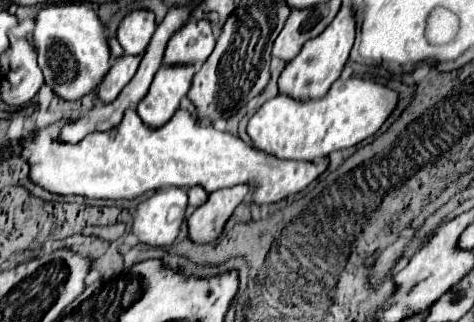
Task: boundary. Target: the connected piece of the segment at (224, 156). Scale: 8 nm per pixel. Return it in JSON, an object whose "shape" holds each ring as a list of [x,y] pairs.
{"shape":[[[126,109],[124,119],[114,129],[94,131],[80,143],[62,143],[58,139],[66,123],[74,123],[74,117],[62,117],[46,127],[36,129],[30,141],[26,137],[20,139],[20,147],[28,151],[30,181],[58,195],[134,199],[146,191],[162,187],[204,185],[204,189],[212,193],[222,187],[250,183],[256,187],[252,201],[264,205],[302,191],[328,167],[328,159],[306,163],[282,161],[274,159],[274,155],[262,155],[262,151],[244,143],[238,135],[218,131],[212,125],[202,125],[186,109],[178,109],[172,119],[158,129],[144,125],[136,109]]]}

